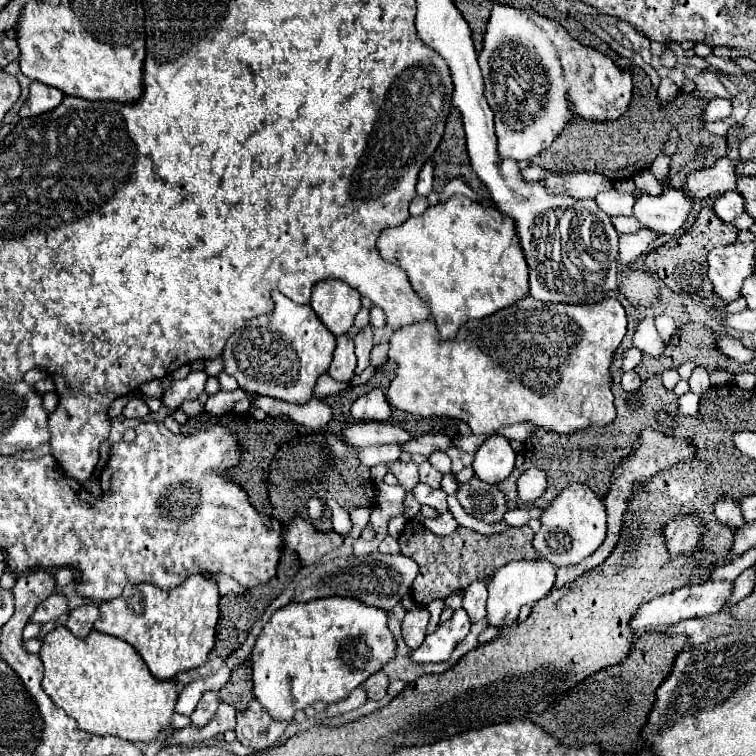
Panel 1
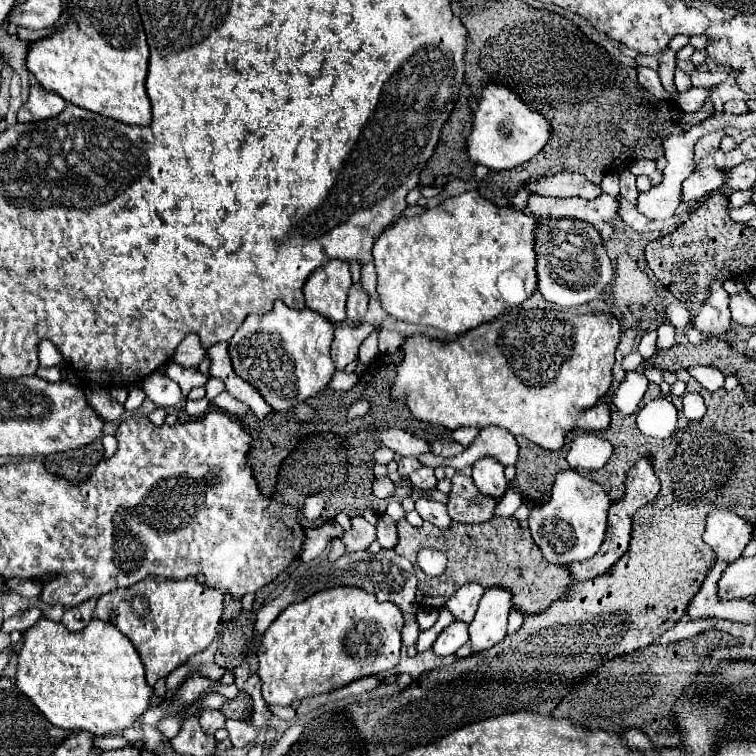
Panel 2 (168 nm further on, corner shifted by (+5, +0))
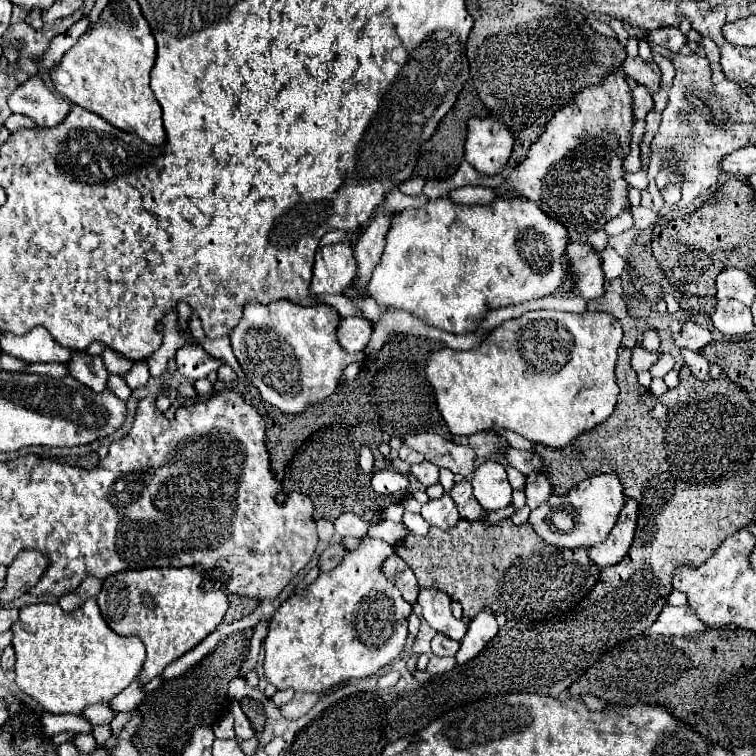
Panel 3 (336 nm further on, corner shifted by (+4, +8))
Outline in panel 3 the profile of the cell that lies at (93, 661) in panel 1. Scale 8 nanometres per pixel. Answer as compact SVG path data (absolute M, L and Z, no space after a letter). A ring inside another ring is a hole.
M86 599L76 611L64 613L60 605L36 603L20 609L18 621L12 625L12 647L16 653L16 685L34 697L50 713L76 713L94 703L108 703L114 695L126 689L140 673L146 651L140 639L116 635L102 619L96 599Z

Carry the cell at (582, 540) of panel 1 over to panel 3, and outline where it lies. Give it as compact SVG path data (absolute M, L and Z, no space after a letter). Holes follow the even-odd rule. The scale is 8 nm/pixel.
M604 473L604 475L594 475L584 481L580 481L572 491L566 495L554 495L548 501L544 501L538 509L530 513L530 525L536 529L536 533L552 545L558 547L592 547L596 543L602 543L612 527L616 525L618 513L624 507L626 495L624 487L620 483L618 473Z

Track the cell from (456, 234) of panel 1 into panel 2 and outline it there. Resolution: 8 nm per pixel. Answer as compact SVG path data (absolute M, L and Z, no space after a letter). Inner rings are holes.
M477 191L445 199L437 209L419 217L401 217L373 245L377 269L377 293L383 309L401 321L435 327L447 337L459 337L501 315L505 309L525 301L535 291L535 217L513 207L497 207Z

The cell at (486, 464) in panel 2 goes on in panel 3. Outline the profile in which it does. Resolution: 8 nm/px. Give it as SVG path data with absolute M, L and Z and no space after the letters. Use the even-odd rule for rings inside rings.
M486 461L474 471L472 479L474 497L484 511L496 511L508 507L512 501L512 487L506 479L506 471L498 461Z

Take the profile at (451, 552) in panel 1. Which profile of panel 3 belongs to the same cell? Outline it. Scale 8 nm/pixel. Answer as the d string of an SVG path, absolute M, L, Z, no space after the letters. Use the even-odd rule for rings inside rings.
M460 519L454 527L446 531L430 527L430 533L426 537L408 533L408 537L400 541L394 549L414 571L420 587L440 587L454 601L462 603L464 609L490 607L496 615L504 615L508 623L524 623L524 627L548 623L574 611L582 603L582 599L590 595L590 591L600 579L600 569L588 557L586 549L560 549L548 545L532 529L530 523L516 527L512 519L504 519L496 527L486 527L482 521Z

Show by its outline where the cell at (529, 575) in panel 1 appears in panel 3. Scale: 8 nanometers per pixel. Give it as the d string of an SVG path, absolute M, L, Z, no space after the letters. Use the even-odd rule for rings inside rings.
M484 609L482 613L478 613L470 623L468 633L460 641L460 649L456 653L456 665L464 665L470 659L474 659L496 633L498 633L498 623L494 619L494 611Z

